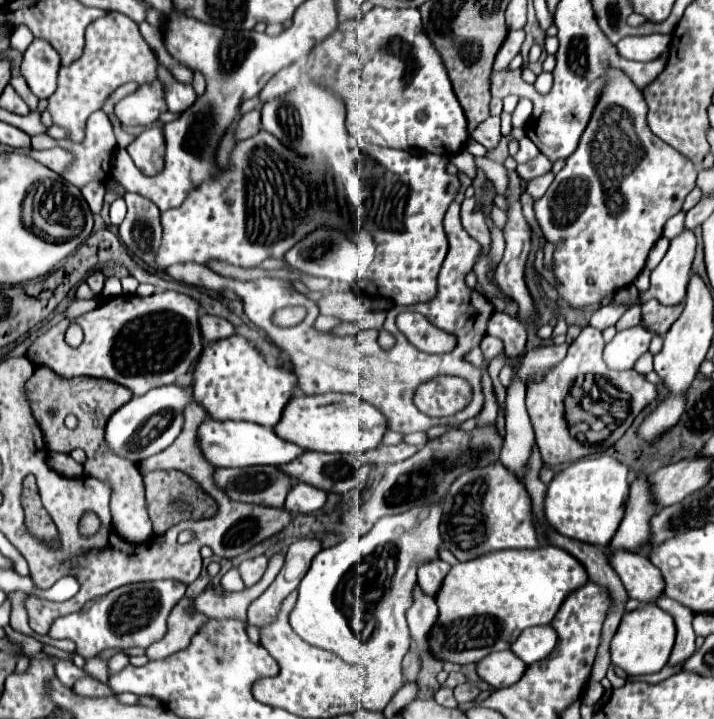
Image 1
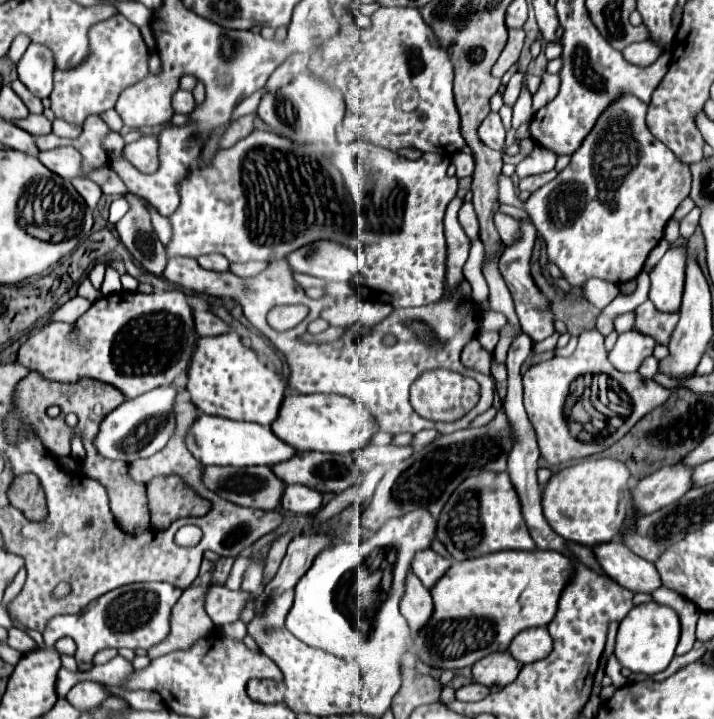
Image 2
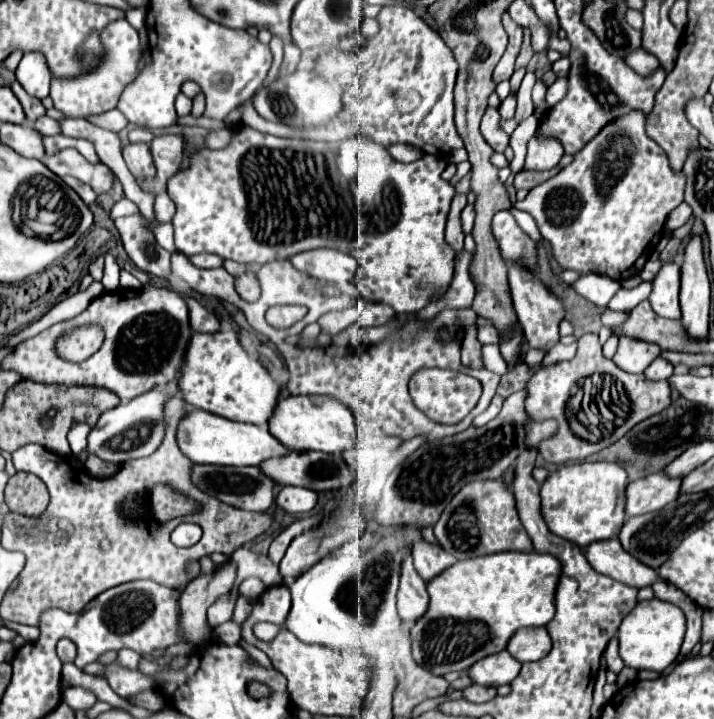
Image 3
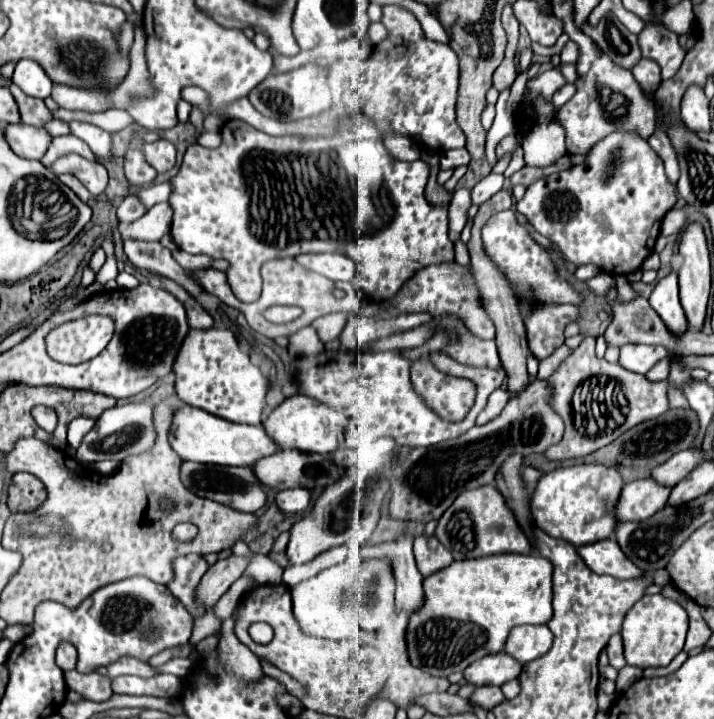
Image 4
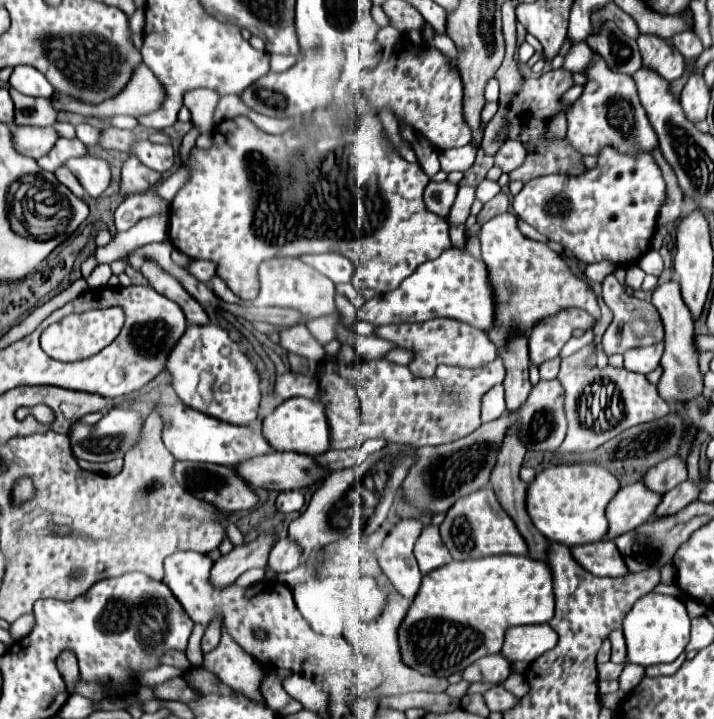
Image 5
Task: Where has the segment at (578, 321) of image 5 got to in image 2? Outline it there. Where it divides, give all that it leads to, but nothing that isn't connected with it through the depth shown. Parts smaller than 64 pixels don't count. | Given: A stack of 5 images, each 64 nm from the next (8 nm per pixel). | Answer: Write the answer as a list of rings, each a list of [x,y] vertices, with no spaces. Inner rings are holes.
[[[522,222],[522,236],[516,244],[512,244],[512,248],[504,250],[502,258],[500,258],[500,274],[506,280],[510,294],[514,298],[514,306],[516,306],[516,314],[518,320],[522,324],[522,330],[532,338],[532,342],[542,342],[544,338],[554,334],[554,314],[548,310],[550,302],[540,292],[540,288],[536,286],[532,274],[530,274],[530,252],[536,240],[536,228],[532,222]]]

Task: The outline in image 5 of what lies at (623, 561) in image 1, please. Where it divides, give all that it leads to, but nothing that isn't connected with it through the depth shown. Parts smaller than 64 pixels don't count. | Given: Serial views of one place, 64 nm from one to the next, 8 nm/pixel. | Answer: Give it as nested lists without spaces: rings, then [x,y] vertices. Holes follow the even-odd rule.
[[[600,540],[596,544],[582,544],[570,548],[572,558],[594,576],[624,576],[624,558],[620,556],[612,540]]]

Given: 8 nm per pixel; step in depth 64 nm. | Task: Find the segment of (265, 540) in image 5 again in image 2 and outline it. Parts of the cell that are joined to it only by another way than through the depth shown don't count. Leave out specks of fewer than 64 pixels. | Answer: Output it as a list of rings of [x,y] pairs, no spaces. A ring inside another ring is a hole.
[[[192,584],[186,588],[172,610],[172,630],[162,644],[156,644],[148,650],[150,658],[158,658],[162,654],[174,650],[186,650],[200,638],[212,634],[214,624],[204,610],[204,600],[210,584]]]

